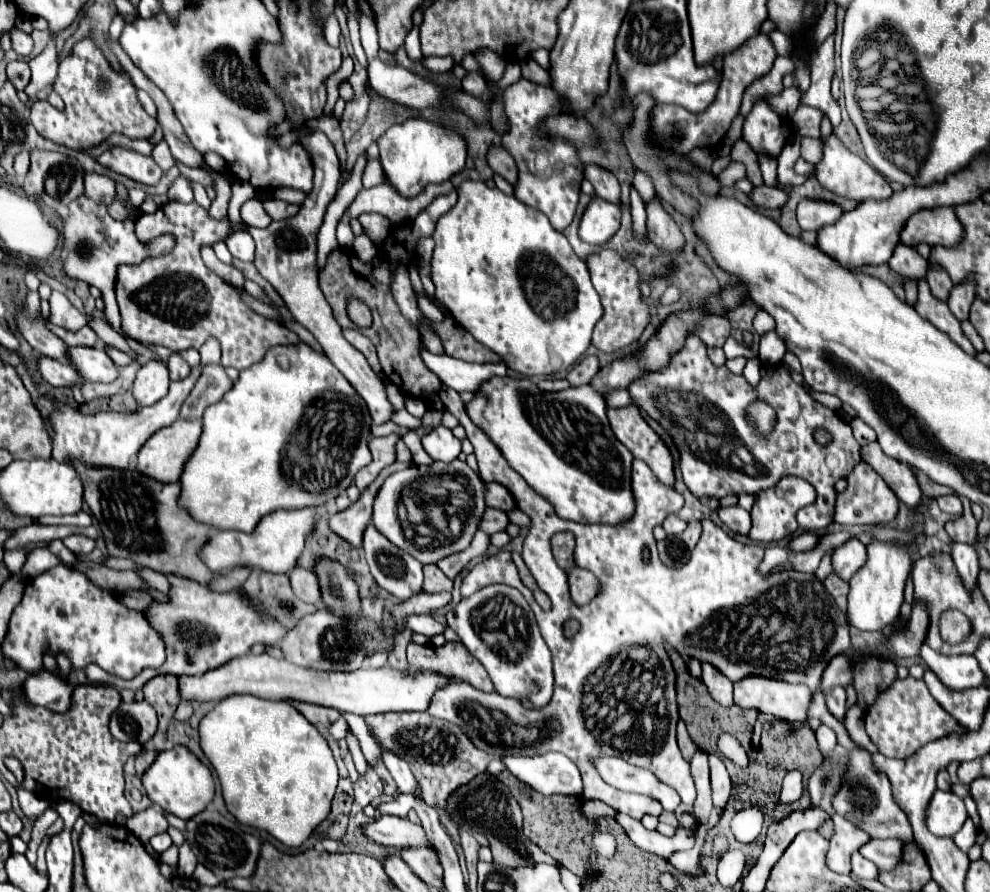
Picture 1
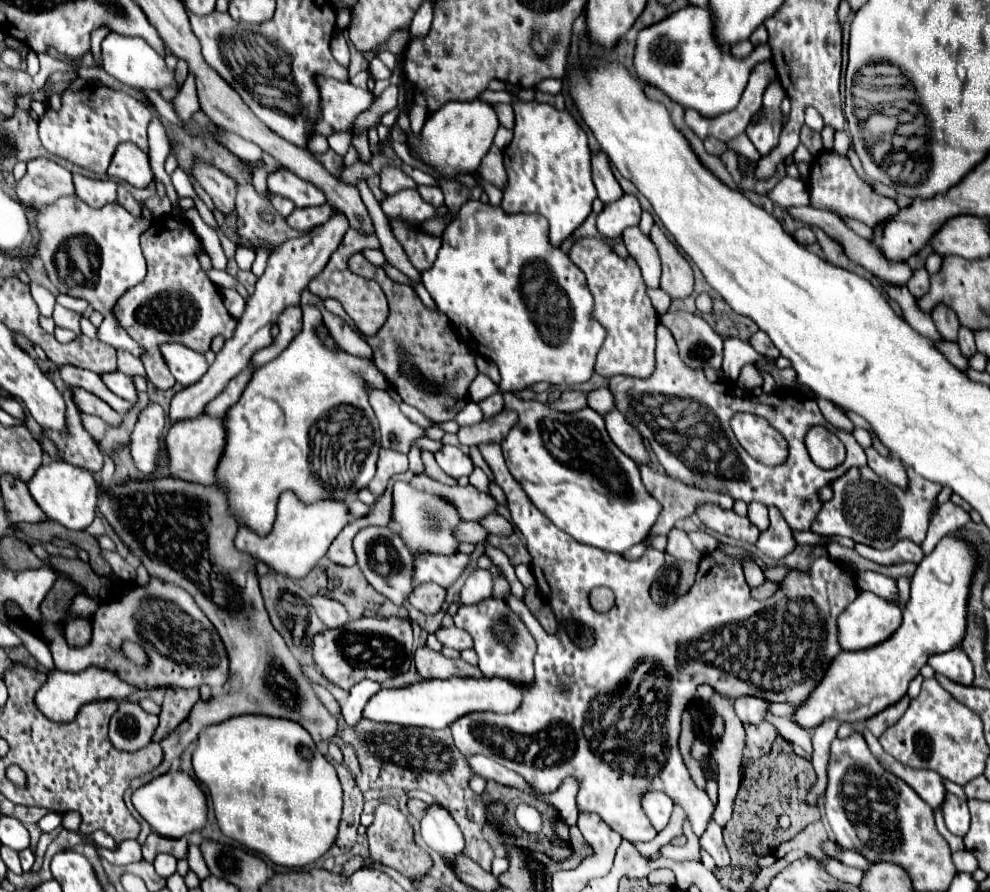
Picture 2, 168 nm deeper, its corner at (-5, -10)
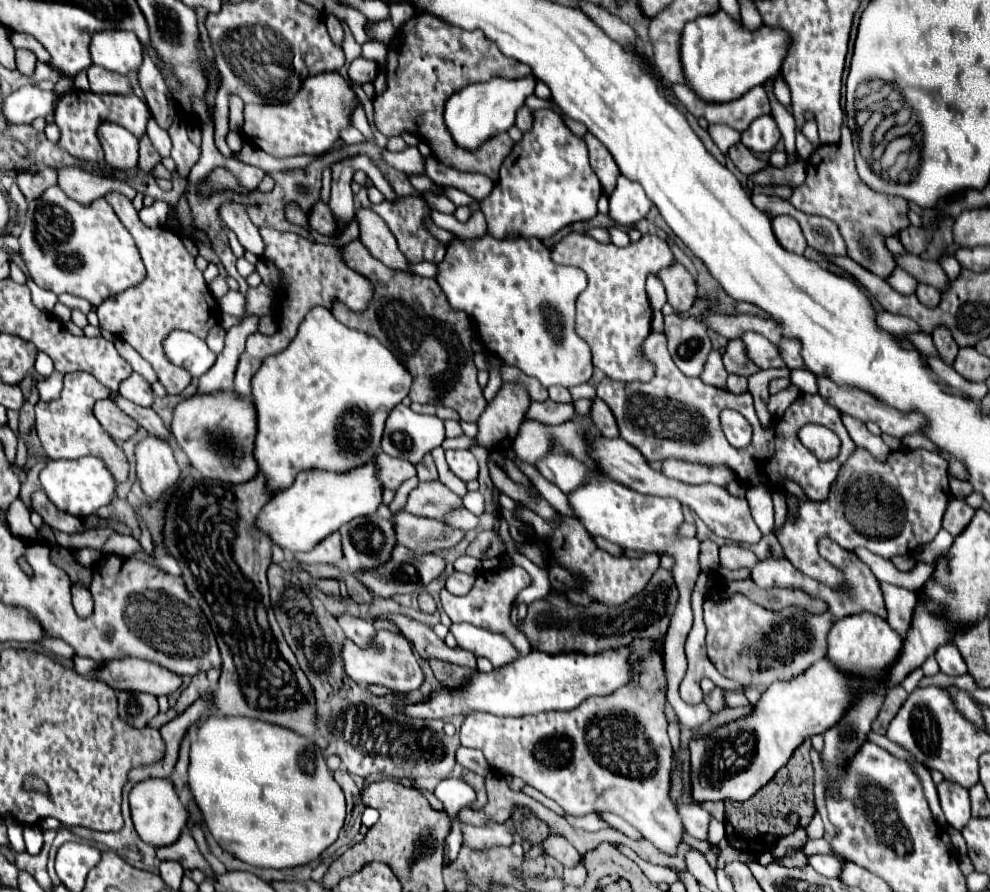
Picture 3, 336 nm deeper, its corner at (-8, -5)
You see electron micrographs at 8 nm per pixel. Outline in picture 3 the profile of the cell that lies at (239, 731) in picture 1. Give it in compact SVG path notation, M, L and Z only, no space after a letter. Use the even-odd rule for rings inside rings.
M212 715L200 725L190 747L188 783L212 837L224 851L256 867L286 869L314 861L336 841L344 825L346 799L320 751L314 773L306 773L300 767L298 757L308 745L302 735L286 731L286 727L274 727L272 723L258 723L258 719Z

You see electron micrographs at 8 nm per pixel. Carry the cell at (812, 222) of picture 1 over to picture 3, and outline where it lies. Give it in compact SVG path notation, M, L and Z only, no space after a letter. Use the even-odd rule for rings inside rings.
M778 215L772 219L772 227L774 227L774 235L776 235L778 243L782 243L784 249L788 249L792 253L804 253L806 239L800 229L800 223L794 217Z

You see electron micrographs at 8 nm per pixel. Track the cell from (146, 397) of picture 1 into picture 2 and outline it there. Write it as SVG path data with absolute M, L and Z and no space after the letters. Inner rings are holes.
M149 404L141 416L139 422L131 434L131 458L135 462L135 468L145 476L151 478L151 474L157 472L159 466L159 452L161 452L161 434L163 434L163 408L159 404Z

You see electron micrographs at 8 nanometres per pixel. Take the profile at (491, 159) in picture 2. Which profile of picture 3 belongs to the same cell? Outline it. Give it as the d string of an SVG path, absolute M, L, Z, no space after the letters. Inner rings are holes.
M420 13L408 23L404 23L400 35L396 31L394 39L388 45L388 89L380 97L374 97L376 127L386 137L398 135L400 131L416 133L422 141L432 147L434 155L444 165L456 167L460 171L482 173L492 181L498 181L498 169L504 157L510 153L514 141L508 137L508 133L502 133L494 139L488 139L478 151L460 149L444 127L444 103L452 93L470 83L484 83L492 77L516 79L526 77L530 73L530 67L526 67L524 63L504 57L502 51L498 51L498 45L492 39L486 39L484 31L462 31L460 27L454 27L436 15Z

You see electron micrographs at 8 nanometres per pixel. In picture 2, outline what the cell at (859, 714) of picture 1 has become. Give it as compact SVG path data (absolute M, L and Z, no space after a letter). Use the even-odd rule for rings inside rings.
M863 728L863 736L865 742L869 744L871 752L875 754L875 758L895 776L899 776L901 780L905 780L933 810L937 810L941 806L945 798L945 788L943 786L943 778L937 772L931 770L913 770L909 766L903 766L901 762L897 762L895 758L891 758L879 744L879 740L875 736L871 736L867 732L867 728Z

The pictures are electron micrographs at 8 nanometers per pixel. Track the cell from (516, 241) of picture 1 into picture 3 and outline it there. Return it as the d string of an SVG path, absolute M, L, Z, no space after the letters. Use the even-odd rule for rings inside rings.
M488 231L474 239L454 237L444 261L438 265L436 281L456 311L464 311L468 317L472 315L484 349L488 351L490 343L490 353L500 357L506 365L518 367L544 387L582 385L592 377L590 345L574 333L574 301L586 289L586 273L578 267L556 265L550 259L550 249L540 239L490 239Z

